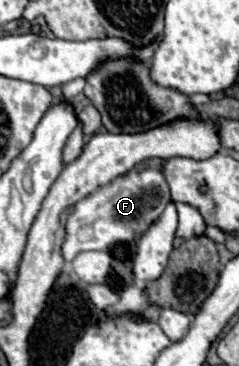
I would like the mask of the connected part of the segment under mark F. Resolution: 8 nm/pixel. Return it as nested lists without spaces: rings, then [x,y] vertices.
[[[131,168],[75,204],[67,220],[63,258],[71,262],[85,250],[107,250],[119,242],[137,242],[171,202],[165,174],[157,168]]]

